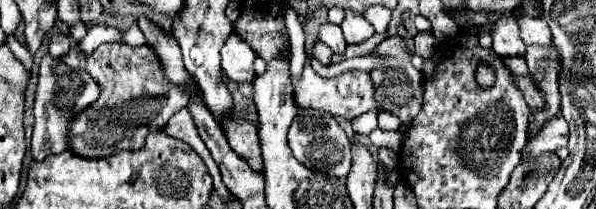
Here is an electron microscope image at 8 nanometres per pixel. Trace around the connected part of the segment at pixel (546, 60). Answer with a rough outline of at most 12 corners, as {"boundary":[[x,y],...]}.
{"boundary":[[529,45],[529,77],[545,97],[531,115],[530,138],[561,111],[561,55],[553,45]]}

